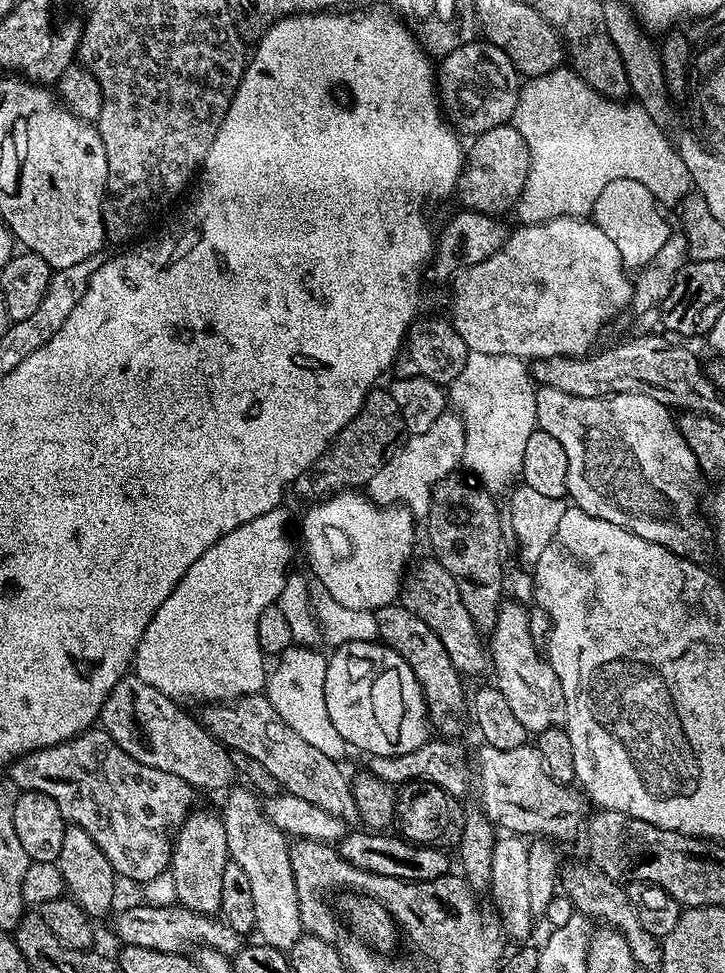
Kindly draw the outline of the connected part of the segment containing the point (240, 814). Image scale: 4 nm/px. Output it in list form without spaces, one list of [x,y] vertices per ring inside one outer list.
[[[247,786],[235,788],[233,787],[227,793],[229,796],[225,798],[224,810],[222,809],[222,817],[226,828],[226,846],[231,863],[242,866],[242,870],[246,870],[247,876],[250,877],[250,886],[254,897],[255,931],[260,932],[259,939],[275,948],[291,950],[294,942],[298,942],[298,938],[304,932],[304,927],[298,910],[298,890],[294,886],[289,837],[282,830],[278,830],[278,826],[274,826],[274,822],[270,822],[270,818],[266,818],[264,805],[257,793]]]

